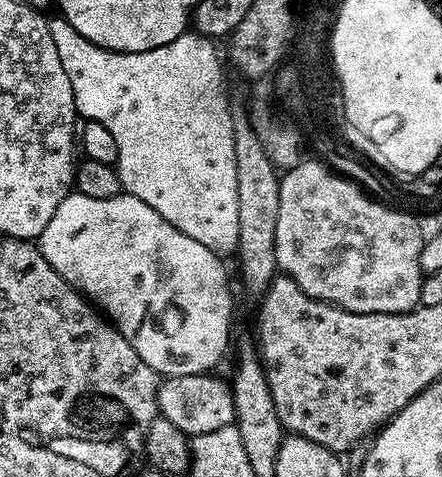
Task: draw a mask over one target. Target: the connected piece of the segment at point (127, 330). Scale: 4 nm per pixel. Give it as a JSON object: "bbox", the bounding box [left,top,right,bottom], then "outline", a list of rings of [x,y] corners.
{"bbox":[38,192,232,376],"outline":[[[70,192],[64,197],[62,204],[54,208],[54,216],[50,216],[50,224],[46,224],[46,228],[40,233],[38,245],[42,256],[46,256],[50,268],[54,268],[54,272],[58,272],[62,280],[66,280],[80,291],[116,327],[119,334],[128,341],[130,348],[134,348],[134,352],[138,352],[138,356],[142,356],[142,360],[146,360],[146,364],[150,364],[150,368],[154,368],[157,374],[161,376],[206,374],[216,368],[212,366],[219,364],[220,357],[228,346],[228,329],[232,326],[232,290],[228,287],[228,274],[220,263],[223,262],[221,255],[206,248],[206,244],[198,244],[198,240],[190,240],[186,232],[178,232],[178,228],[174,228],[174,224],[169,224],[167,220],[162,220],[162,216],[158,216],[158,212],[150,208],[150,204],[142,204],[138,196],[122,192],[118,196],[110,196],[110,200],[94,200],[91,196]]]}

